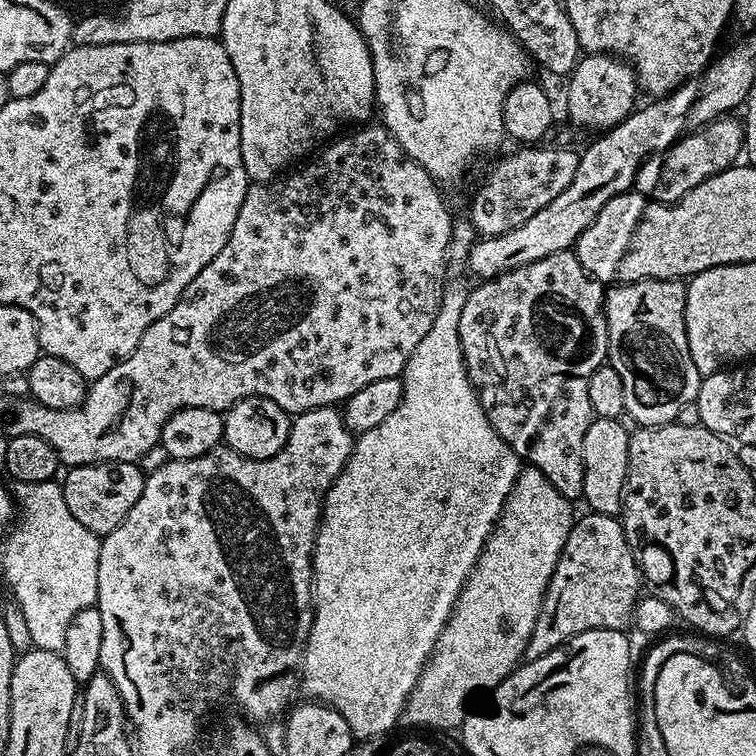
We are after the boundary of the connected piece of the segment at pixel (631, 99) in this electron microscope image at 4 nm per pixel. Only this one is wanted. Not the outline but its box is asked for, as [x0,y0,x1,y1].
[567,54,638,130]

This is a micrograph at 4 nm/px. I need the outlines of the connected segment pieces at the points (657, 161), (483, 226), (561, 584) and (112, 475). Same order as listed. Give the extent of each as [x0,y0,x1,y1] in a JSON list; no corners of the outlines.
[[635,114,744,204],[470,146,580,237],[524,510,642,660],[62,460,146,538]]

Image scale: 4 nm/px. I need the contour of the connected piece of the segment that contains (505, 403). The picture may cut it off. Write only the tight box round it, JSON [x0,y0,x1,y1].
[458,251,608,502]

